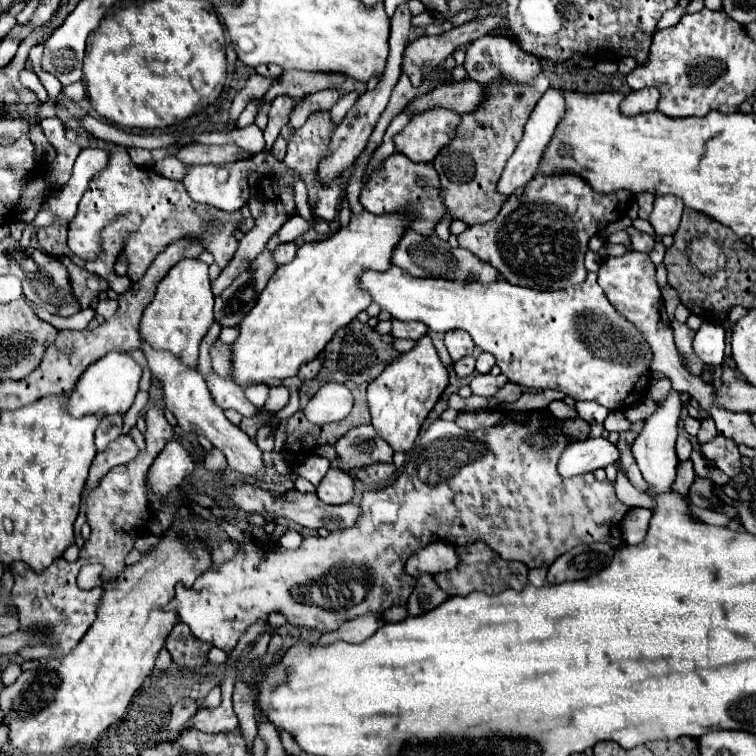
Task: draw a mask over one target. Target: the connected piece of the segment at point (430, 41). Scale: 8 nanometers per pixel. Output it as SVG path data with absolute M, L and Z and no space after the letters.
M482 18L472 20L466 26L452 28L446 34L440 36L422 36L408 44L402 60L402 72L412 80L414 86L420 86L422 82L422 68L424 66L442 66L444 60L458 50L464 44L470 44L472 40L480 38L482 34L488 34L494 28L500 28L500 18Z

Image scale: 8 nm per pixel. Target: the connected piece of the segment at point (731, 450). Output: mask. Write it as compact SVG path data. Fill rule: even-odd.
M716 436L714 440L700 446L700 452L706 460L710 460L716 468L720 468L728 478L734 478L740 472L740 450L732 438Z

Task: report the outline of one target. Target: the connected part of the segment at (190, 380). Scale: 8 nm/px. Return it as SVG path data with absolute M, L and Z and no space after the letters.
M142 340L142 352L148 360L148 368L152 372L152 378L162 386L164 390L164 404L166 408L176 416L178 426L184 432L194 432L200 434L204 438L208 438L216 448L220 448L226 454L228 466L240 474L260 474L264 470L262 464L262 452L258 450L258 446L248 438L248 434L244 434L238 426L234 426L226 416L224 410L214 402L214 398L210 396L210 390L204 382L204 378L200 376L198 370L194 368L186 368L178 356L174 356L168 350L156 350L152 348L146 340Z

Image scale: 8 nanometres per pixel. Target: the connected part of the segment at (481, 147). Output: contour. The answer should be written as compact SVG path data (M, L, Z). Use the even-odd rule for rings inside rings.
M544 74L534 78L530 84L508 84L502 80L498 88L486 88L486 102L476 112L462 116L458 136L434 158L448 214L464 220L468 226L484 224L496 218L502 204L508 200L496 190L496 184L522 138L522 130L532 108L548 86L550 82Z

